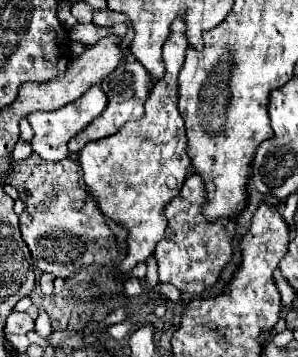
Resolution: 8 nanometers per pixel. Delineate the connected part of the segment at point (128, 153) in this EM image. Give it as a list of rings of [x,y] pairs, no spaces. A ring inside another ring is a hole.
[[[177,16],[171,24],[171,34],[163,46],[165,76],[153,86],[145,102],[143,118],[137,122],[127,122],[127,126],[113,136],[87,142],[85,148],[77,152],[85,184],[97,198],[99,208],[103,210],[103,214],[121,222],[129,230],[129,252],[127,258],[121,262],[119,272],[131,272],[135,264],[145,262],[149,254],[153,254],[157,242],[167,228],[163,208],[169,200],[179,196],[181,186],[187,178],[187,168],[191,164],[191,158],[187,154],[185,120],[177,108],[177,76],[183,66],[187,48],[185,28],[185,20]]]

